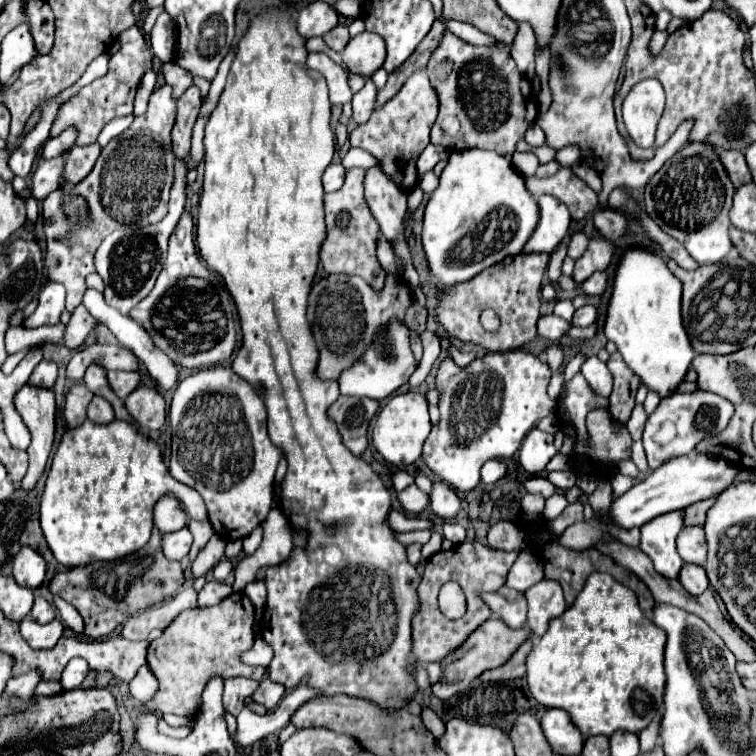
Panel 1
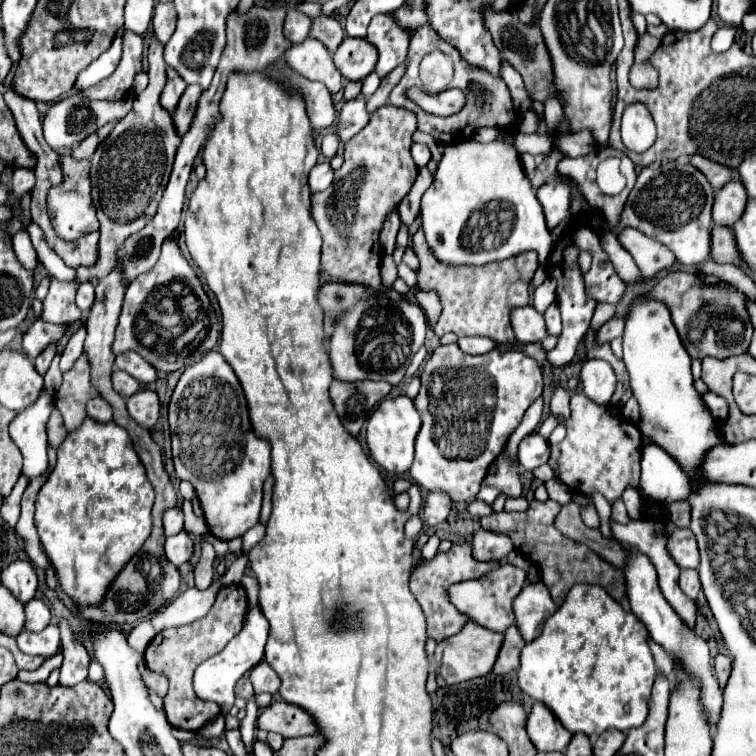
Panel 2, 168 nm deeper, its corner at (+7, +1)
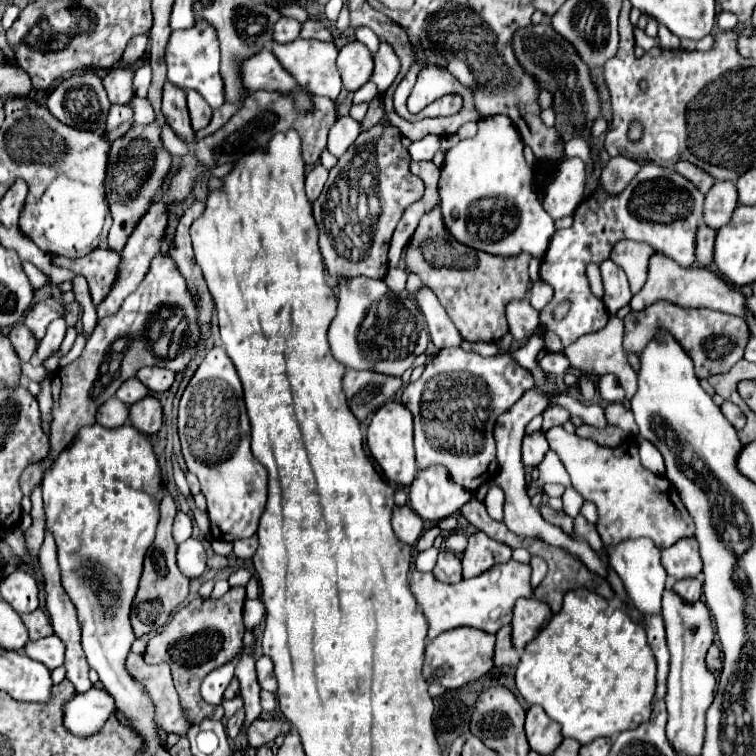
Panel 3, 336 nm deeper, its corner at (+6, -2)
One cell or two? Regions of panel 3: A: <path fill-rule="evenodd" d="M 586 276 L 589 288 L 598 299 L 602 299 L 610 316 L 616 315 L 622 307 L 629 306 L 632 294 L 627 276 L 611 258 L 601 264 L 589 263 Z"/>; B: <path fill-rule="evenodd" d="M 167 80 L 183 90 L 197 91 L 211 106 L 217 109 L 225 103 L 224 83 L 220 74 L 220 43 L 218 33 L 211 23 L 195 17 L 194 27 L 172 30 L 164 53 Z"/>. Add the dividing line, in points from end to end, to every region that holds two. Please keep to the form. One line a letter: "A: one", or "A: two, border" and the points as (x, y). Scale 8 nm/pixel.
A: two, border (598, 264), (603, 289), (602, 298)
B: one

